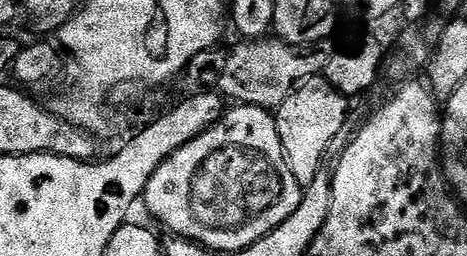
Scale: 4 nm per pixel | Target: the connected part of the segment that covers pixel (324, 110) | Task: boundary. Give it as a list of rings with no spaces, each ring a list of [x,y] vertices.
[[[316,77],[299,84],[285,102],[274,112],[277,133],[281,137],[283,152],[293,177],[301,186],[313,185],[313,177],[324,170],[323,158],[328,158],[333,137],[341,133],[347,124],[348,96],[342,95],[325,77]]]

